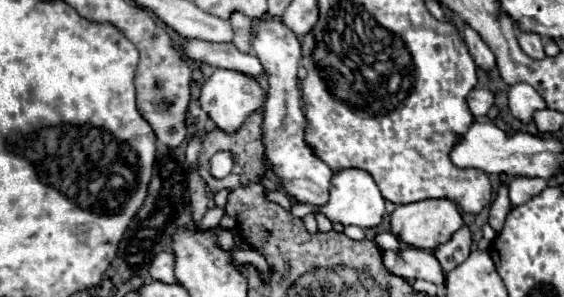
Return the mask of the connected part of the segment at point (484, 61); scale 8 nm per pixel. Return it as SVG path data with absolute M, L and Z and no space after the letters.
M466 24L466 28L464 28L464 40L466 40L468 50L470 50L470 54L474 56L476 64L478 64L480 68L494 68L494 66L496 66L496 60L494 60L492 50L484 44L482 36L480 36L474 28L470 28L468 24Z

